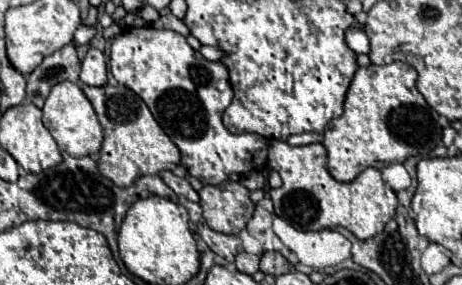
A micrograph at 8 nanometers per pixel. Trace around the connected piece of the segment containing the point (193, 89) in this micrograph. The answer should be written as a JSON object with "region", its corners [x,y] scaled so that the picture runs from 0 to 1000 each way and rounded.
{"region":[[[314,88],[245,137],[236,228],[245,270],[318,361],[340,432],[387,516],[392,572],[409,614],[444,649],[474,649],[500,607],[565,600],[578,572],[578,488],[552,467],[504,474],[483,446],[478,404],[504,347],[491,242],[474,214],[461,221],[426,193],[396,123]]]}

